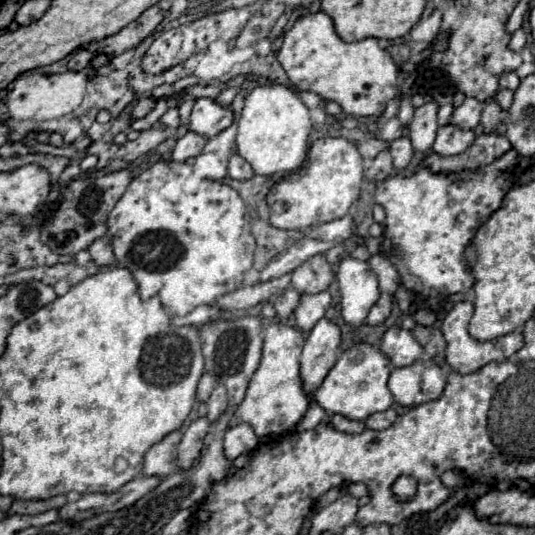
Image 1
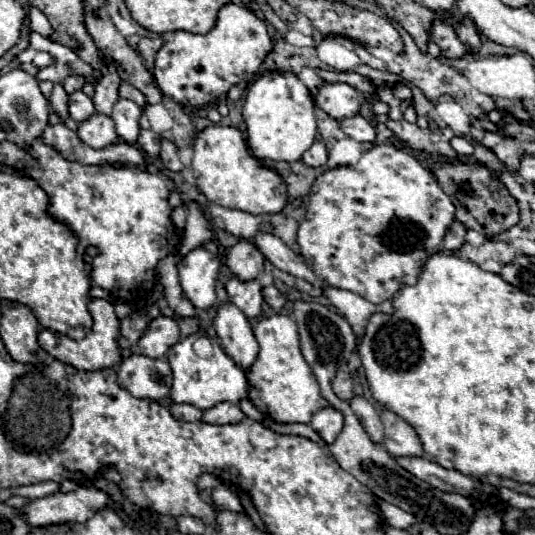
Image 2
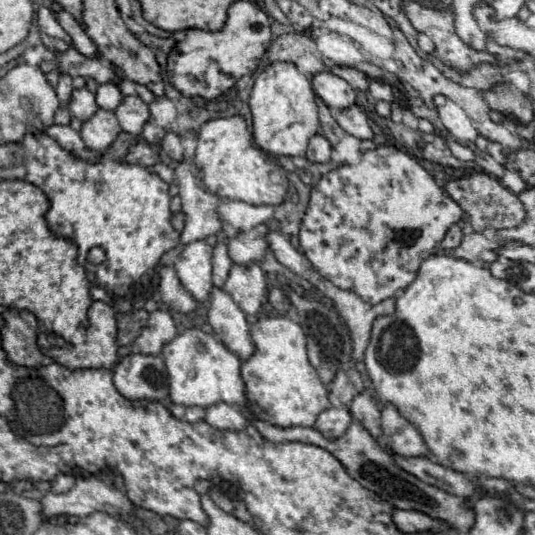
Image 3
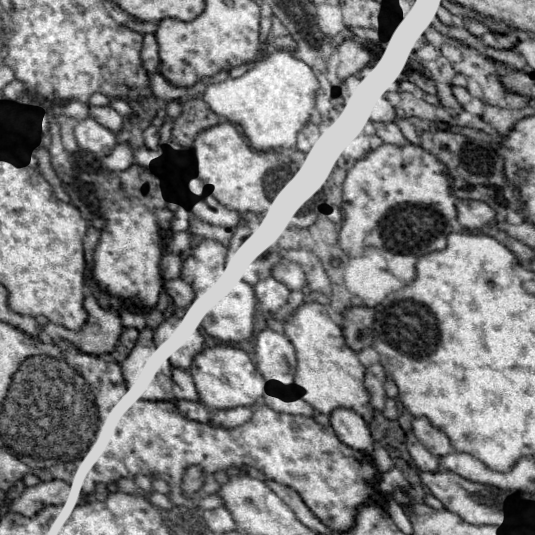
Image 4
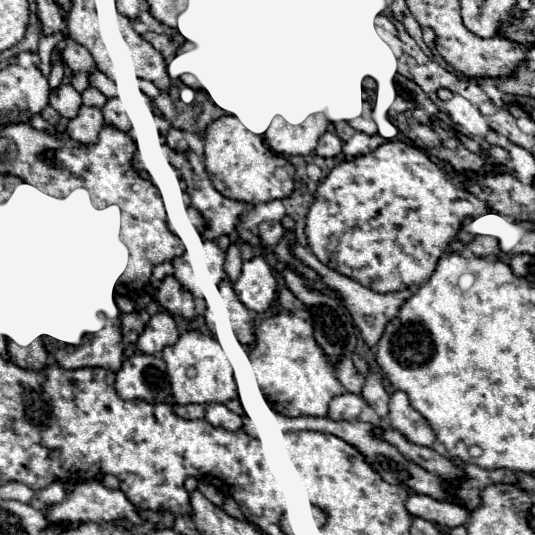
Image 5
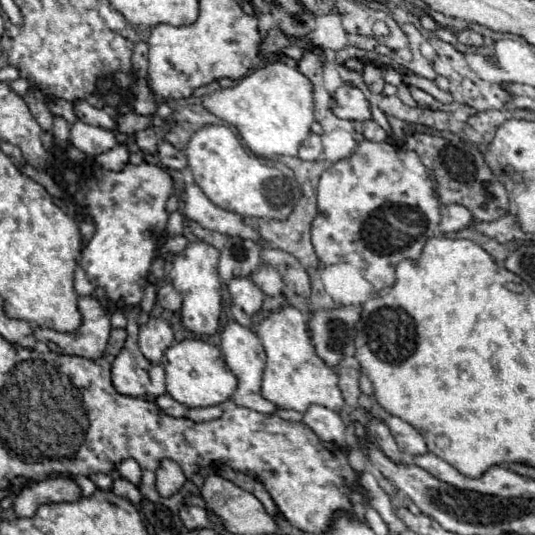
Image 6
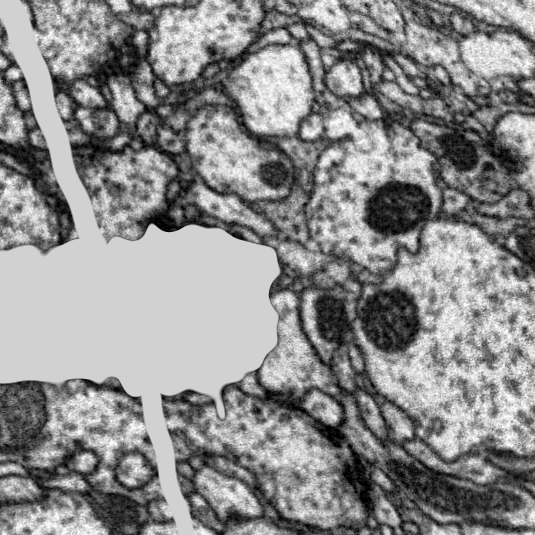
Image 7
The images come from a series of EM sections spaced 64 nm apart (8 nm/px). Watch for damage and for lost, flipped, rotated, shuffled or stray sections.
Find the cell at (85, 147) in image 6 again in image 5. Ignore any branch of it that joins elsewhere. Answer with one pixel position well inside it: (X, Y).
(85, 128)

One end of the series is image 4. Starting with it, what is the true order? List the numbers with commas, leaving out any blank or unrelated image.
4, 6, 7, 1, 2, 3, 5

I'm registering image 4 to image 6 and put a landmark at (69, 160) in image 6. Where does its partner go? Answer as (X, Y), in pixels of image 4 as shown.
(74, 154)

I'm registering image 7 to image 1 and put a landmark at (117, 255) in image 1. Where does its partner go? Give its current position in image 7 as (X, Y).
(440, 206)

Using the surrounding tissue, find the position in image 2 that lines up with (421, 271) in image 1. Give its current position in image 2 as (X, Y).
(134, 266)

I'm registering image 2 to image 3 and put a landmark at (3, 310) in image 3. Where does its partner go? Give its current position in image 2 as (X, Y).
(7, 305)

